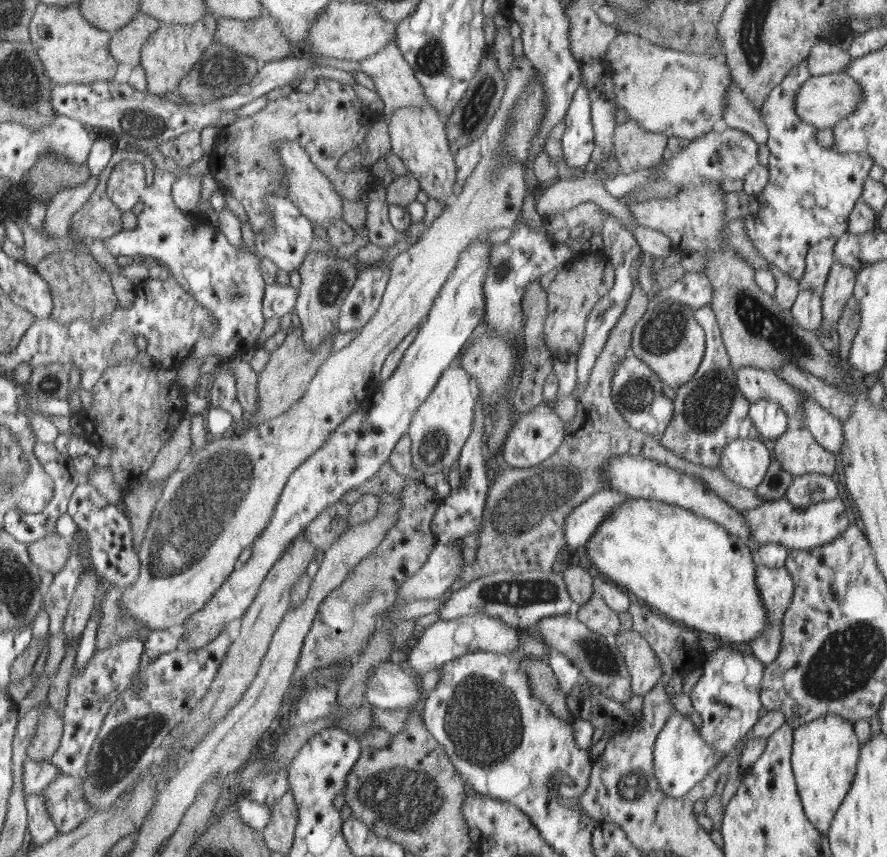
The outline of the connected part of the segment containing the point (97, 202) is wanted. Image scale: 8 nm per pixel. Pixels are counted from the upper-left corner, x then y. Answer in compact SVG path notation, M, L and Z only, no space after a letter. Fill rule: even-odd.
M118 150L98 176L94 192L87 198L75 216L72 216L69 231L76 230L86 242L98 239L104 241L109 236L123 230L123 212L109 199L107 184L112 169L119 163Z

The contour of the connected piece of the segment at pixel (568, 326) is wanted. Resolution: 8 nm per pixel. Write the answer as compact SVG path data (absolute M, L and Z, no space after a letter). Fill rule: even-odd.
M582 252L572 259L566 266L556 274L553 282L546 290L548 300L548 313L544 321L542 340L548 346L554 348L556 352L569 351L580 347L585 337L585 328L588 324L590 311L600 302L610 289L614 286L616 272L612 262L606 260L602 270L596 270L598 258L593 258L590 254Z

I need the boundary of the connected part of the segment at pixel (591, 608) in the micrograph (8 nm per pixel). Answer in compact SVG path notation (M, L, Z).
M598 596L590 597L588 602L576 606L574 613L580 622L601 635L616 638L621 633L618 613Z

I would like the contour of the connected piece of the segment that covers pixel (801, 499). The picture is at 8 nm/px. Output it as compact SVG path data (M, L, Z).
M808 473L794 477L785 498L796 507L806 507L836 496L838 496L838 489L831 476Z

